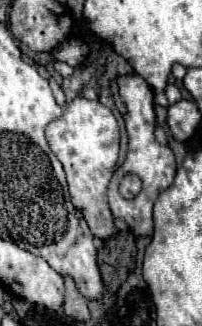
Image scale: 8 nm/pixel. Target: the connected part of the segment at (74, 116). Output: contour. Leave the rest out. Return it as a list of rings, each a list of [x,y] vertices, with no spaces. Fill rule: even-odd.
[[[77,95],[65,107],[63,115],[47,125],[45,137],[49,141],[51,151],[55,153],[55,157],[61,161],[65,169],[71,203],[87,221],[93,237],[101,241],[115,237],[117,233],[115,217],[111,213],[109,197],[107,197],[109,181],[115,173],[115,165],[119,159],[119,143],[121,143],[121,131],[115,115],[99,101],[89,101]]]

